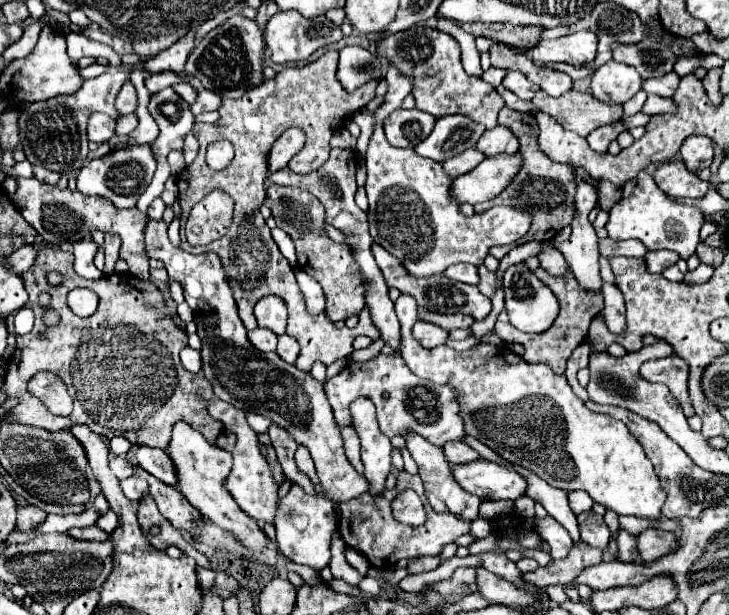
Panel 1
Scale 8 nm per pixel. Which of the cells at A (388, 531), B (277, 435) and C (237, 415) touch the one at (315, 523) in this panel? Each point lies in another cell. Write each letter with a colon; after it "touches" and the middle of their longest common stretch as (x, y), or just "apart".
A: touches (337, 518)
B: touches (303, 490)
C: touches (275, 510)

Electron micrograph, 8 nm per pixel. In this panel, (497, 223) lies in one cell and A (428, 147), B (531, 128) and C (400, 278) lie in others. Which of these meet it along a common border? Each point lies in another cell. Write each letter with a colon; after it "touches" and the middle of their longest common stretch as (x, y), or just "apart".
A: touches (425, 157)
B: touches (514, 208)
C: touches (403, 266)

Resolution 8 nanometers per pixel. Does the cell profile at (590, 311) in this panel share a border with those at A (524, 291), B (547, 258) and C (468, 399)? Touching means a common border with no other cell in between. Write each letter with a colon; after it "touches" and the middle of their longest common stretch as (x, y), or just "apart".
A: touches (553, 320)
B: touches (552, 275)
C: touches (542, 363)

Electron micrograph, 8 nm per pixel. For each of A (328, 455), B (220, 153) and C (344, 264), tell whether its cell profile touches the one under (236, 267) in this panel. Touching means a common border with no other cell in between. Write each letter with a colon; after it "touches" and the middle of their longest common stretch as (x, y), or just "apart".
A: touches (227, 280)
B: touches (228, 163)
C: touches (328, 318)

